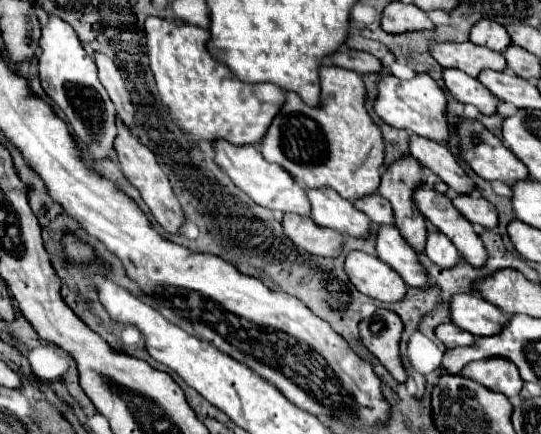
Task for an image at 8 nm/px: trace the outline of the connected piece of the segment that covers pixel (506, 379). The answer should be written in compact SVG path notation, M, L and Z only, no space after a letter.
M487 358L479 362L469 362L463 372L465 378L483 384L493 392L501 392L507 398L515 396L523 388L523 380L517 374L517 366L505 358Z

